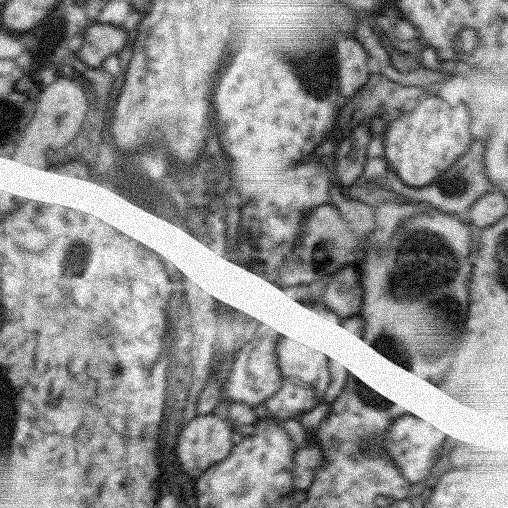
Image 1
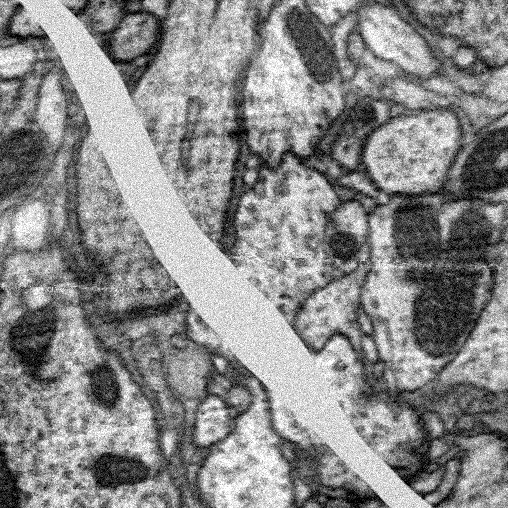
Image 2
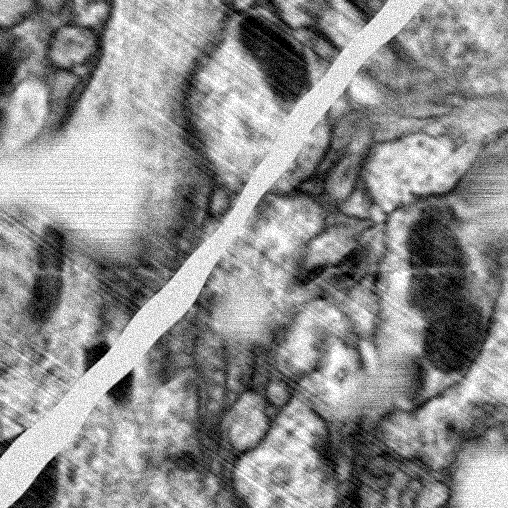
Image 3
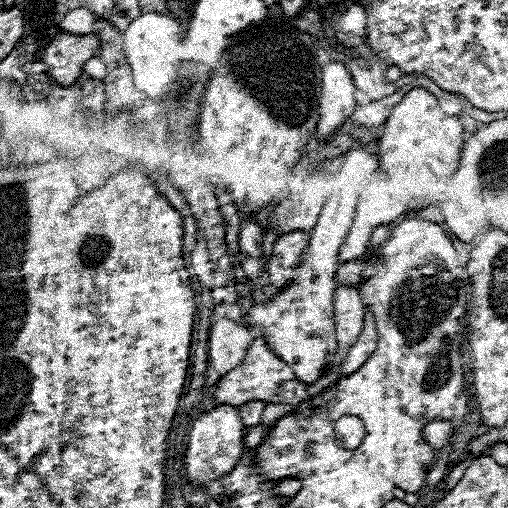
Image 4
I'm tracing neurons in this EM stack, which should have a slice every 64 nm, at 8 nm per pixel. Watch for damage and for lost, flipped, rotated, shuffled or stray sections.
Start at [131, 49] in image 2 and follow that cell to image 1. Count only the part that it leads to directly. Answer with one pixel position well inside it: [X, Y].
[101, 40]

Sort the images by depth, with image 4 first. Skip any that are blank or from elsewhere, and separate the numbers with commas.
4, 1, 3, 2

